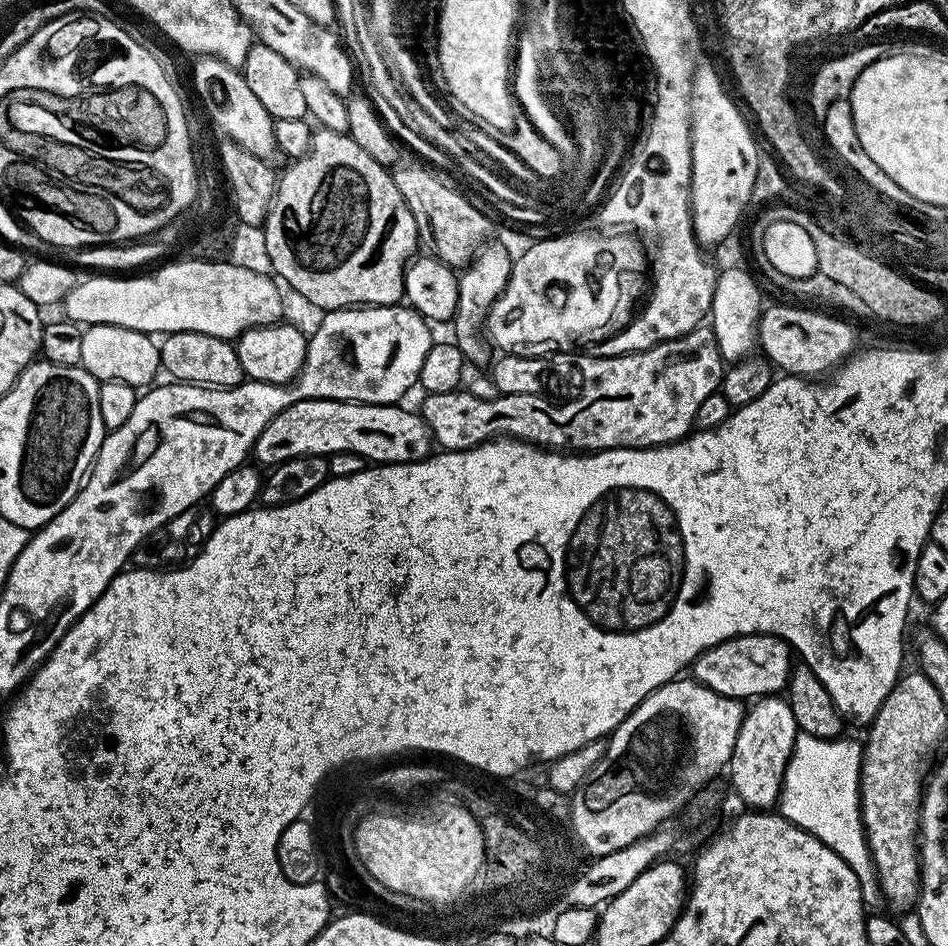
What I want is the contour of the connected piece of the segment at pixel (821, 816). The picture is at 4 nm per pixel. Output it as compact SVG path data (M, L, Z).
M800 732L797 735L792 747L792 757L784 771L778 811L791 824L806 830L811 836L818 838L818 842L830 846L830 850L834 850L834 854L838 854L838 858L842 858L842 862L846 862L846 866L850 866L850 870L854 870L864 895L865 905L872 906L872 904L882 900L882 893L880 882L876 879L876 867L868 849L868 839L864 833L864 823L860 813L860 758L862 748L859 743L855 744L852 740L844 739L827 740L821 736L806 734L805 732Z

